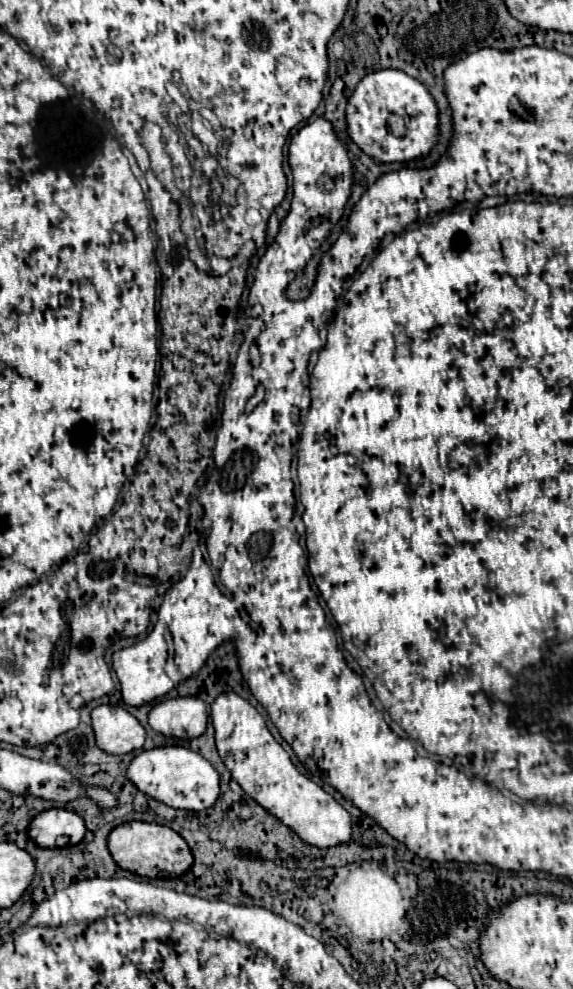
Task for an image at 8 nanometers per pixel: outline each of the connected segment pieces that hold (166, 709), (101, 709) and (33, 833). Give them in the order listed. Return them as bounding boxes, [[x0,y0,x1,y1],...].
[[149,697,207,737],[91,705,145,755],[27,809,85,849]]

